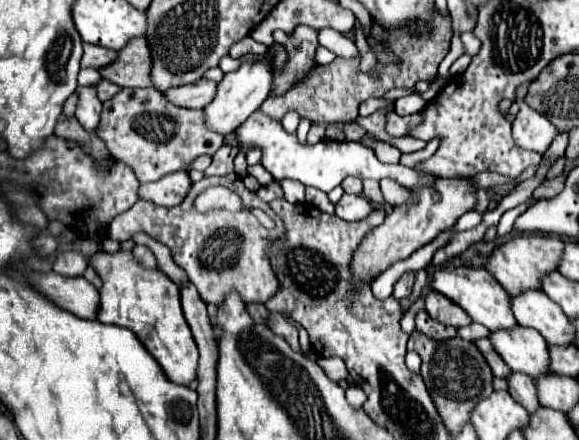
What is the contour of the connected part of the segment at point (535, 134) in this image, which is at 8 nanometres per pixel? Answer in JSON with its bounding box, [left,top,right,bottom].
[512,103,558,153]

